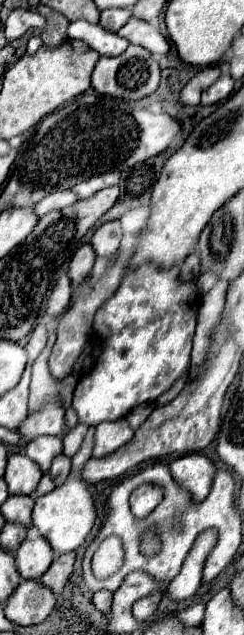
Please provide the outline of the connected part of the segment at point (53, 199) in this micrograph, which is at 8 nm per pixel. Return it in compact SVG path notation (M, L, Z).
M65 189L65 191L53 191L49 195L45 195L45 199L41 199L37 205L35 205L35 213L39 217L43 217L45 213L49 211L55 211L55 209L63 209L71 203L77 201L77 195L73 195L71 189Z

